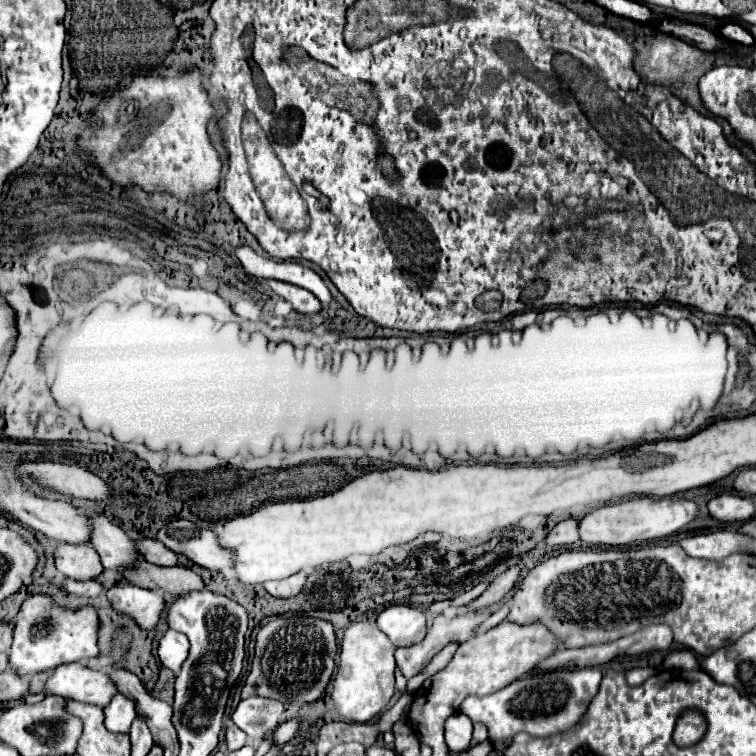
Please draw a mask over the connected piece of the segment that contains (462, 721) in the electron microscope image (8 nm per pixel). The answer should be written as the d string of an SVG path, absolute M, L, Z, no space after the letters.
M456 712L446 722L446 744L452 752L460 754L470 748L470 742L472 742L472 720L466 714Z

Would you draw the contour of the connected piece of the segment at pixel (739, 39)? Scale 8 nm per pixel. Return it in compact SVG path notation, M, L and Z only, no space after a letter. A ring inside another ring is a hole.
M728 22L728 24L718 28L718 34L724 36L724 40L728 40L732 44L742 44L742 46L752 46L754 44L752 34L744 26L740 26L740 24Z

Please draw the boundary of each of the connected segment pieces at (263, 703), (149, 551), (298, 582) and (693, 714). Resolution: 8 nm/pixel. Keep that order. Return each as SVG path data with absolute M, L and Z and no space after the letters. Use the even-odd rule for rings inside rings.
M250 696L246 700L240 700L238 708L232 714L232 720L252 740L260 742L268 738L272 730L276 730L282 712L284 712L282 702L272 698L262 698L262 696Z
M144 538L142 542L138 542L138 552L146 558L146 562L158 564L158 566L176 566L178 564L178 556L176 552L168 550L162 542L152 540L152 538Z
M298 572L286 580L274 580L274 582L266 582L264 588L268 594L276 596L276 598L292 598L298 596L304 590L306 584L306 572Z
M690 708L690 710L684 710L678 718L678 722L676 722L674 744L686 748L686 746L692 746L692 744L700 742L704 734L706 734L704 714L696 708Z

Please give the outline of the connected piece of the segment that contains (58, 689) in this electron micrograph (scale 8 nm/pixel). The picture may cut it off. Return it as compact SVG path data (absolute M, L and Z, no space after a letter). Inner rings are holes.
M82 662L62 664L46 682L46 694L56 694L68 700L78 700L94 706L108 706L108 702L118 694L106 670L90 670Z

